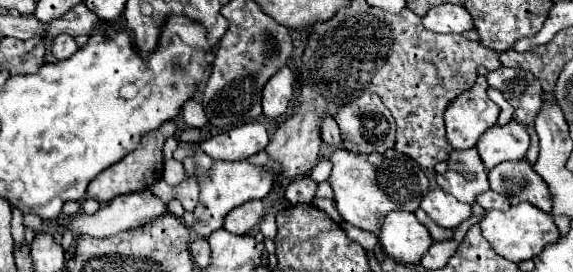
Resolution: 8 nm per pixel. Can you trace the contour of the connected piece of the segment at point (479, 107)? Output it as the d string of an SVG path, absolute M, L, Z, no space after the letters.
M479 77L475 81L475 85L469 89L469 91L463 91L445 111L445 129L447 129L447 141L453 149L471 149L475 147L477 139L493 125L497 125L497 117L499 117L499 107L487 97L487 79L485 77Z

